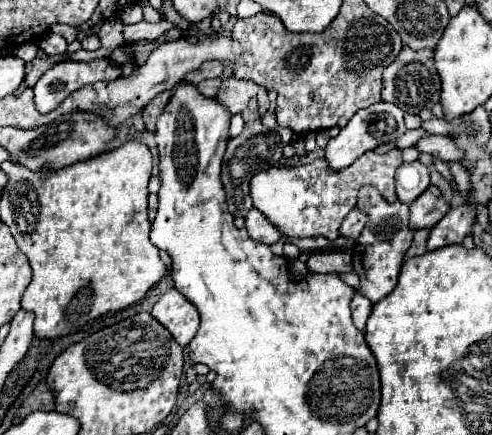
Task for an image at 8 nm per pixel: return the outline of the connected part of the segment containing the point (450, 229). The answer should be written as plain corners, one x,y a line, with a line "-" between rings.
466,203
458,209
450,209
444,215
444,219
436,227
430,229
428,251
454,245
454,243
462,243
464,237
472,233
474,217
476,217
476,209
472,203

